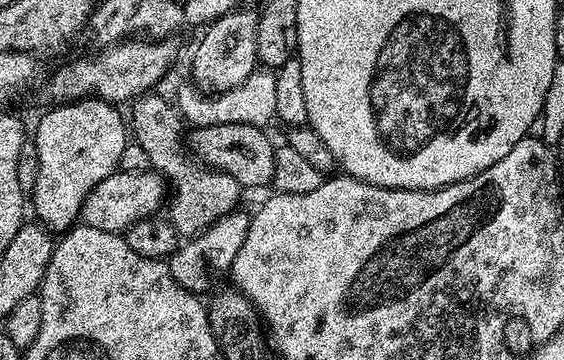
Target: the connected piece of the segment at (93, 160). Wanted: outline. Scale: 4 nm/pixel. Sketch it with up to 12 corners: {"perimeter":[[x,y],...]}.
{"perimeter":[[95,96],[32,129],[32,213],[51,231],[121,163],[128,125]]}

